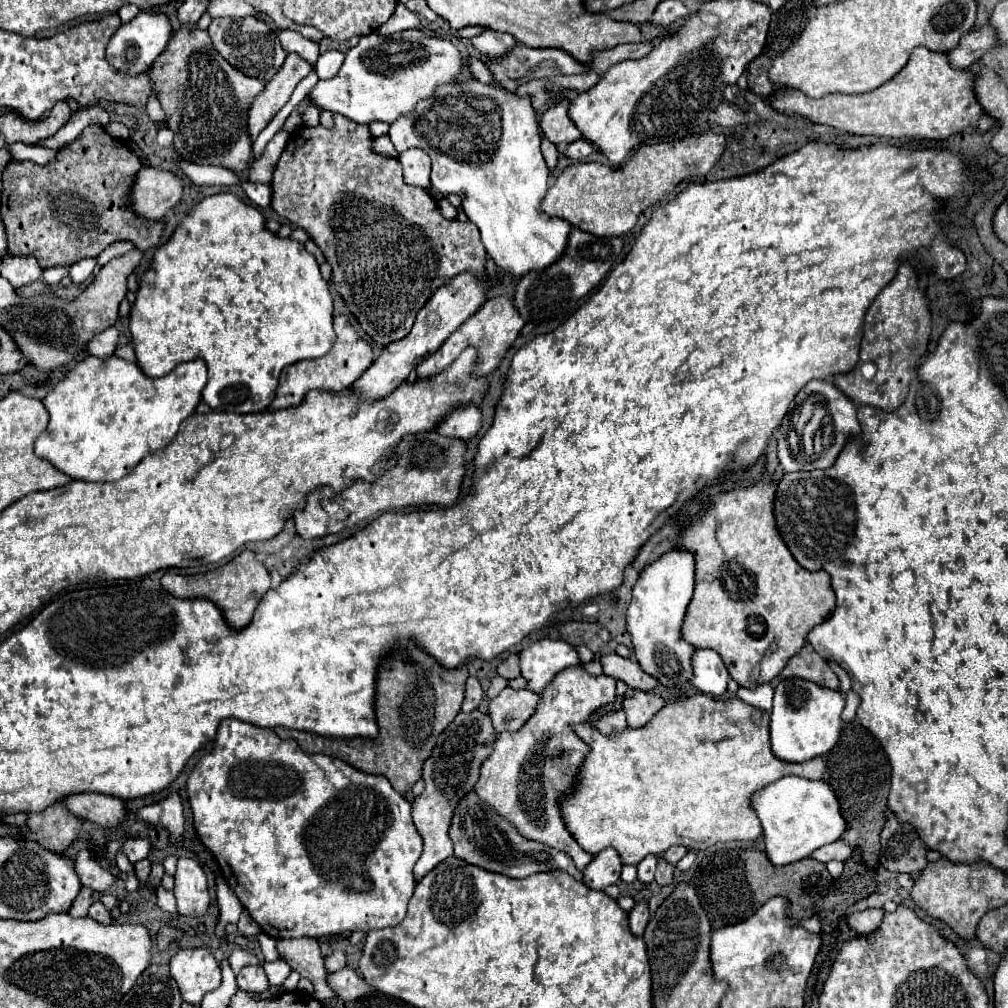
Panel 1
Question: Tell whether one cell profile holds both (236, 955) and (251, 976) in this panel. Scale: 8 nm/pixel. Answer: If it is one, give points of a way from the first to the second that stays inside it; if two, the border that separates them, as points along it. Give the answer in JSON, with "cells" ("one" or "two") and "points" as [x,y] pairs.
{"cells":"two","points":[[235,974],[237,974],[239,970],[242,970],[244,967],[247,967],[248,965],[258,966],[260,964]]}

